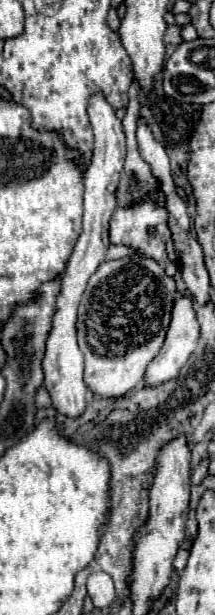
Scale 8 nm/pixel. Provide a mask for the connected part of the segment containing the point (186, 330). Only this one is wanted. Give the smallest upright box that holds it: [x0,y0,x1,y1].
[145,296,199,386]

